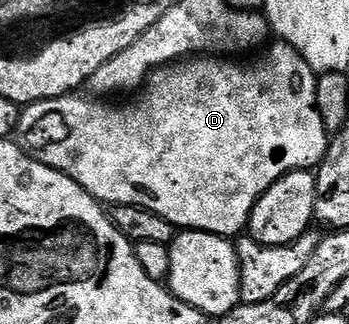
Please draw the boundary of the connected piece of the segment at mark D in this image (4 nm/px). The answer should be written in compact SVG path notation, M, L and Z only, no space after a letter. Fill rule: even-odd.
M271 44L265 50L267 51L266 62L263 65L237 65L234 62L237 60L223 59L218 55L194 55L189 59L164 65L147 77L146 84L135 96L139 97L135 101L128 102L127 105L105 105L102 102L105 100L91 99L89 96L78 97L82 95L67 95L47 101L37 101L21 110L16 140L29 157L34 157L40 163L68 175L81 189L88 191L100 203L105 203L107 206L135 205L160 215L166 221L171 221L179 230L199 229L221 237L237 238L249 226L250 212L254 210L255 203L261 199L264 191L268 191L268 187L272 187L284 175L294 173L297 169L317 170L331 142L316 103L318 77L314 69L308 67L305 59L291 45L274 44L278 45L272 46Z

